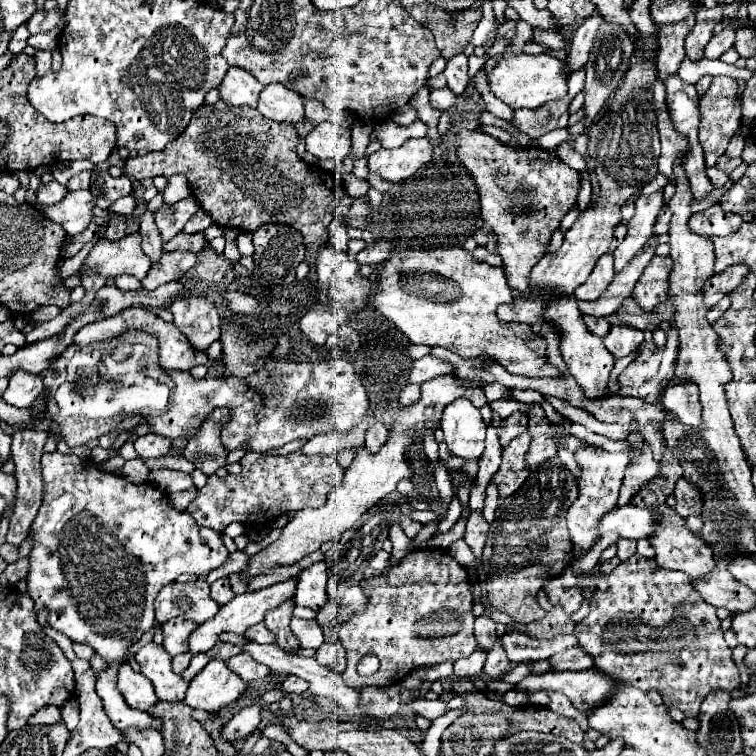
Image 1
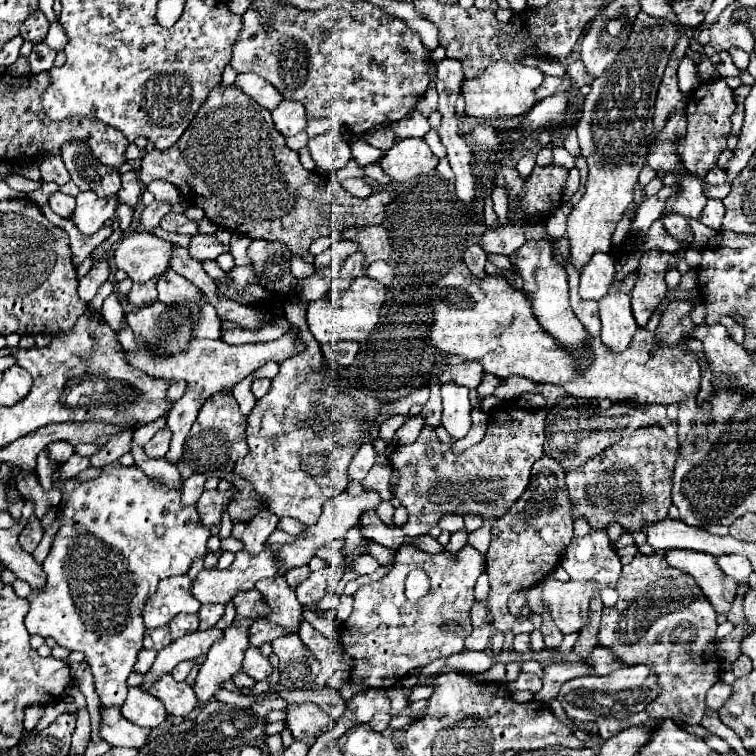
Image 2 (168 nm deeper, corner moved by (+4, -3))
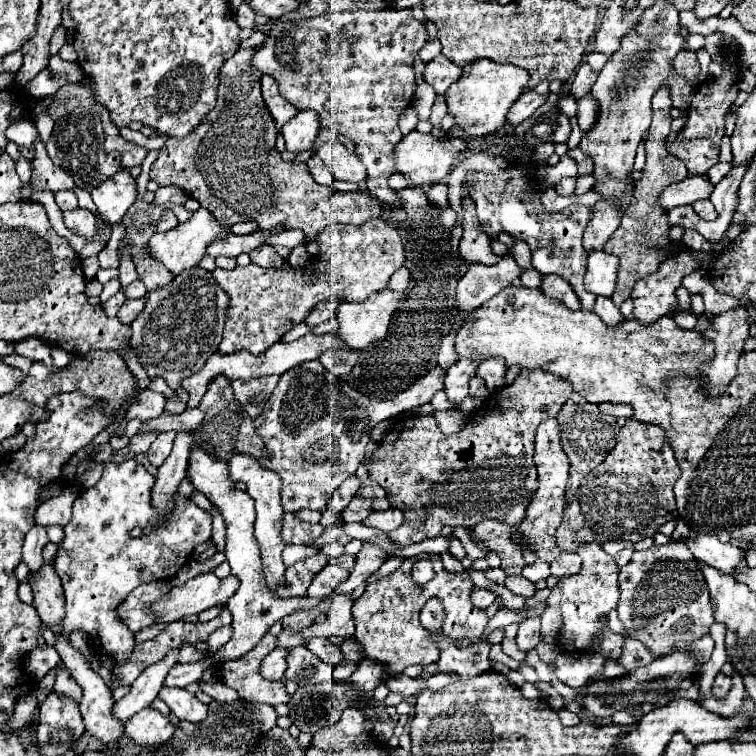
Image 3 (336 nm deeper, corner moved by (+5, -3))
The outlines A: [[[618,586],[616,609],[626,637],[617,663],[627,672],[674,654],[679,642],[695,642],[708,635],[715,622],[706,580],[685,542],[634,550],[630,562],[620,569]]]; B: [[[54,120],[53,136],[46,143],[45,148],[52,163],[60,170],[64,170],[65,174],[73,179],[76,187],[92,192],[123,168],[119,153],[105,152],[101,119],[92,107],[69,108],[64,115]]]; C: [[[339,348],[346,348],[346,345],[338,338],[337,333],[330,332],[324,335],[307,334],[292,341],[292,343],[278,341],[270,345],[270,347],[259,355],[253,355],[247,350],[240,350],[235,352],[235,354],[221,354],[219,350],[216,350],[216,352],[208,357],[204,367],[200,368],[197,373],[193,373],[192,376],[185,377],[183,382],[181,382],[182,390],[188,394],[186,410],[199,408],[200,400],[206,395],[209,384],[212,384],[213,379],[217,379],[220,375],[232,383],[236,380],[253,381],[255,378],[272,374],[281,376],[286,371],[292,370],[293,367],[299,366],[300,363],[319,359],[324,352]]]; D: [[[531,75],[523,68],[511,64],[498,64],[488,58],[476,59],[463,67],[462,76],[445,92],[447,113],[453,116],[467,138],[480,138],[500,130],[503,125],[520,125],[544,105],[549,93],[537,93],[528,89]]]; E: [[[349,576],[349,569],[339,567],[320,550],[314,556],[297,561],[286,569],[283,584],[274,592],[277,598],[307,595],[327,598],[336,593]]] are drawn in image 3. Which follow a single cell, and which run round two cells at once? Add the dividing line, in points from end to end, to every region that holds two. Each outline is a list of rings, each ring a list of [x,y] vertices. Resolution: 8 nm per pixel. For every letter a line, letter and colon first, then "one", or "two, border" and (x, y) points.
A: two, border (625, 638), (629, 637), (640, 641), (655, 657)
B: one
C: one
D: two, border (526, 89), (511, 105), (505, 119), (507, 123)
E: two, border (330, 559), (311, 579), (306, 589), (307, 593)

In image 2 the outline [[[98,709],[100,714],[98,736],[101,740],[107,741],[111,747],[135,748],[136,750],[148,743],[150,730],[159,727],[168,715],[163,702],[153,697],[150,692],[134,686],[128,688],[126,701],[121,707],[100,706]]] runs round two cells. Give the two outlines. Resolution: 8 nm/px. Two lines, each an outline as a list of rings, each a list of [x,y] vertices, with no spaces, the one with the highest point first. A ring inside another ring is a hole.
[[[134,686],[128,688],[128,695],[121,706],[121,713],[129,722],[139,727],[146,727],[146,730],[159,727],[168,715],[163,702],[153,697],[150,692]]]
[[[100,706],[98,709],[100,714],[98,736],[101,740],[107,741],[111,747],[138,750],[148,743],[150,730],[125,719],[121,707]]]

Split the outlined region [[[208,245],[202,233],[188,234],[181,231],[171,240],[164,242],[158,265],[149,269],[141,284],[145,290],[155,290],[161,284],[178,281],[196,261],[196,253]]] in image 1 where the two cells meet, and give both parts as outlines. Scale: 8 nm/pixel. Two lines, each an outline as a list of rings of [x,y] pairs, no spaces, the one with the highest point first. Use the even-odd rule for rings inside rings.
[[[181,231],[171,240],[164,242],[162,252],[167,253],[182,250],[198,253],[204,250],[207,245],[208,242],[206,242],[202,233],[188,234],[188,232]]]
[[[171,251],[163,253],[158,265],[149,269],[141,284],[145,290],[155,290],[161,284],[178,281],[183,277],[196,261],[196,253],[190,251]]]

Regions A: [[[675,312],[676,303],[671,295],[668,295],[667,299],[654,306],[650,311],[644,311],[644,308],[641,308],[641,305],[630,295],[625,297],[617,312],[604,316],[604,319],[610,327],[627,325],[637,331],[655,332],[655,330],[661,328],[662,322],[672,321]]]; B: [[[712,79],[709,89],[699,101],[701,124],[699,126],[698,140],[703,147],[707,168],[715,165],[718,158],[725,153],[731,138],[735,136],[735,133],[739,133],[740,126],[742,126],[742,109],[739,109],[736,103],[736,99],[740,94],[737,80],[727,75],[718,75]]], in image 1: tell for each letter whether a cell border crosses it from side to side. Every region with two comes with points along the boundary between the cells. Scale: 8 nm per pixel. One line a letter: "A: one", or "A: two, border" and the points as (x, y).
A: one
B: one

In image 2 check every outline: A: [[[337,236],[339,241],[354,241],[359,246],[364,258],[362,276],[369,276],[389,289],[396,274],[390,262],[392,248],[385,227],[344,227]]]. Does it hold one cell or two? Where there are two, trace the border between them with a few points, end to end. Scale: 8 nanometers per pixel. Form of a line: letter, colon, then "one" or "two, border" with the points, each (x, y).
A: two, border (389, 262), (375, 260), (366, 269), (367, 275)

